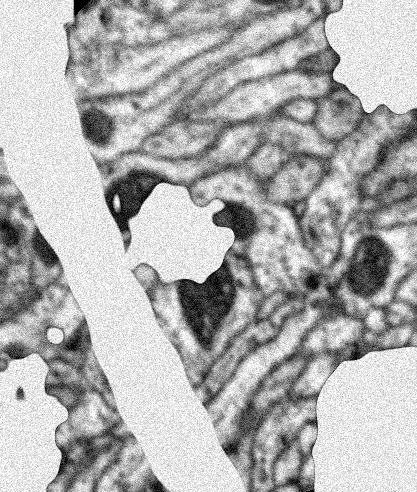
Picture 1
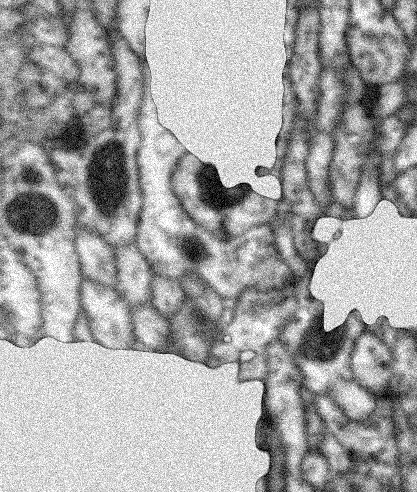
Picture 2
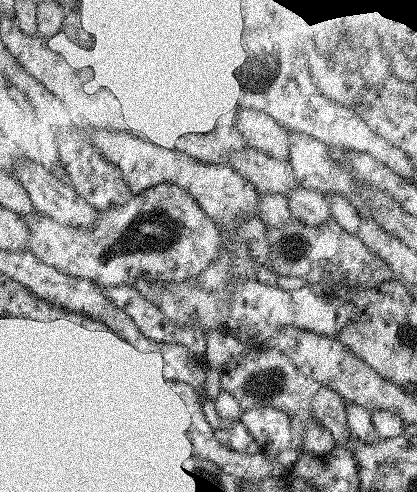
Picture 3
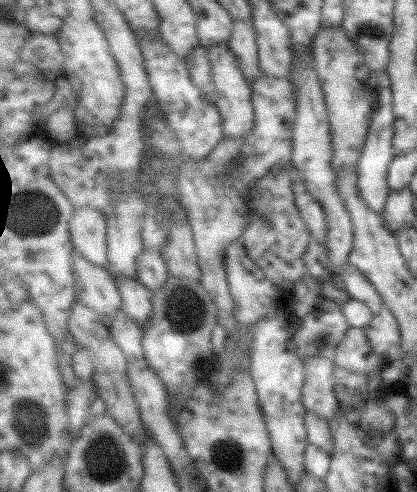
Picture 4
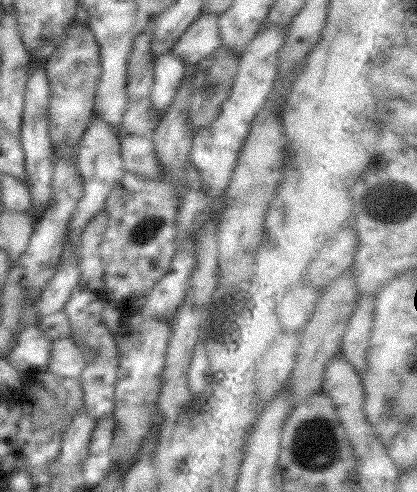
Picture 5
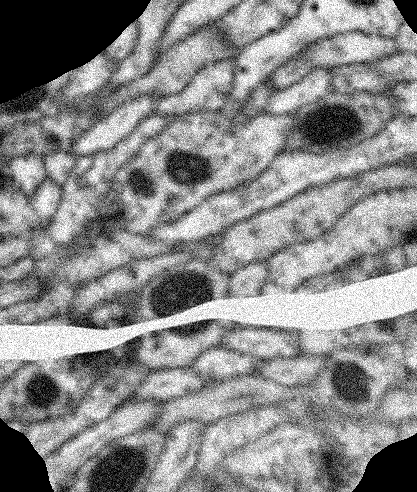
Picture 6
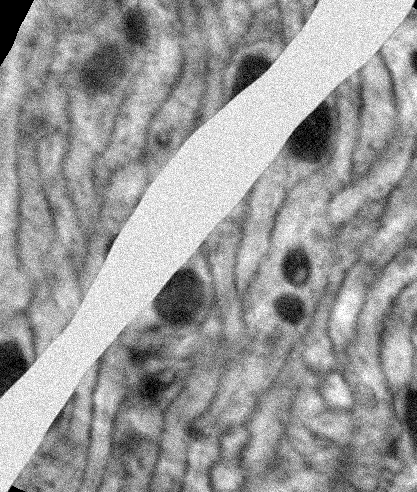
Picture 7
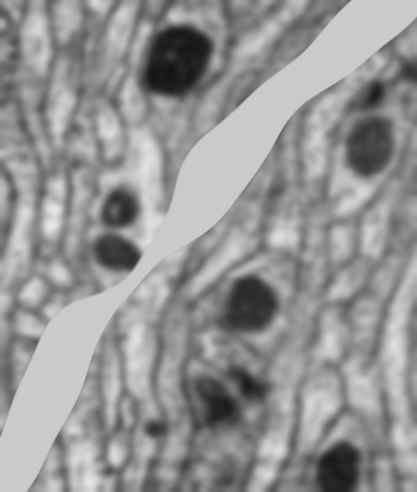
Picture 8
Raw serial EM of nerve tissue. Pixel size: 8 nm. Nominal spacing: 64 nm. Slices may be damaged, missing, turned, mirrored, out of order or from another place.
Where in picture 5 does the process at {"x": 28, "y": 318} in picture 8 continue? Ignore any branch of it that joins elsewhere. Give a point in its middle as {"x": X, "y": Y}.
{"x": 32, "y": 353}

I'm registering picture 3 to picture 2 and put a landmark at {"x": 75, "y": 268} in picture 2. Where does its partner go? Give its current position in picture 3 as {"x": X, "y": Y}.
{"x": 291, "y": 126}

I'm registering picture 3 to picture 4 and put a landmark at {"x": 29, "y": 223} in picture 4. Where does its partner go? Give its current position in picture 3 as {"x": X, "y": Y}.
{"x": 265, "y": 64}

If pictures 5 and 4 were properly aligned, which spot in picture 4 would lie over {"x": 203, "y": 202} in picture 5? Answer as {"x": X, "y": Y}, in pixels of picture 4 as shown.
{"x": 209, "y": 190}

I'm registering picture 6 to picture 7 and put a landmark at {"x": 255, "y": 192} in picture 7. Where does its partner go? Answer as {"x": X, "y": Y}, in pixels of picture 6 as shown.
{"x": 278, "y": 201}

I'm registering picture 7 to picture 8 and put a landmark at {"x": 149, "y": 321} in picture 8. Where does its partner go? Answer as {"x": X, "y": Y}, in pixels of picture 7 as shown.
{"x": 249, "y": 350}

